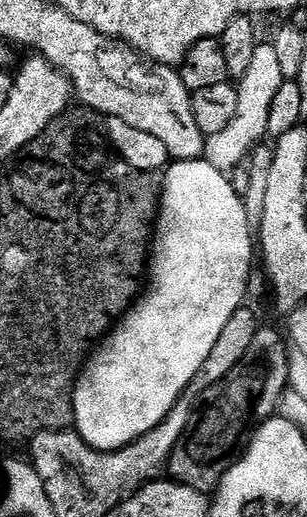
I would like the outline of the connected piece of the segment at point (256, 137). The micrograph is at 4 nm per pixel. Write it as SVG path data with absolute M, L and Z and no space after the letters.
M272 42L258 44L255 56L251 59L250 70L238 82L239 108L236 117L217 135L206 138L206 160L222 171L242 165L250 158L256 147L268 136L269 113L273 100L281 89L286 77L281 71L279 55Z

